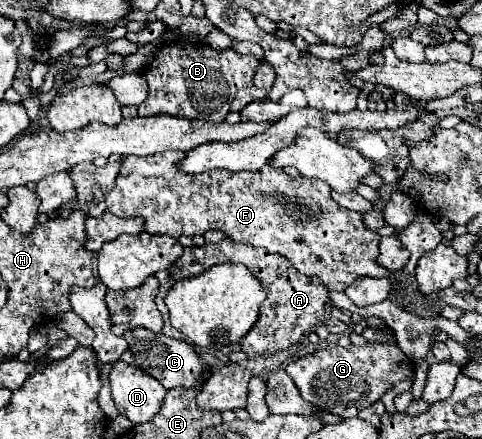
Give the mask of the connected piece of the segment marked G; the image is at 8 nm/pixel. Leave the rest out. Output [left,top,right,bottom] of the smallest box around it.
[285,341,413,419]

